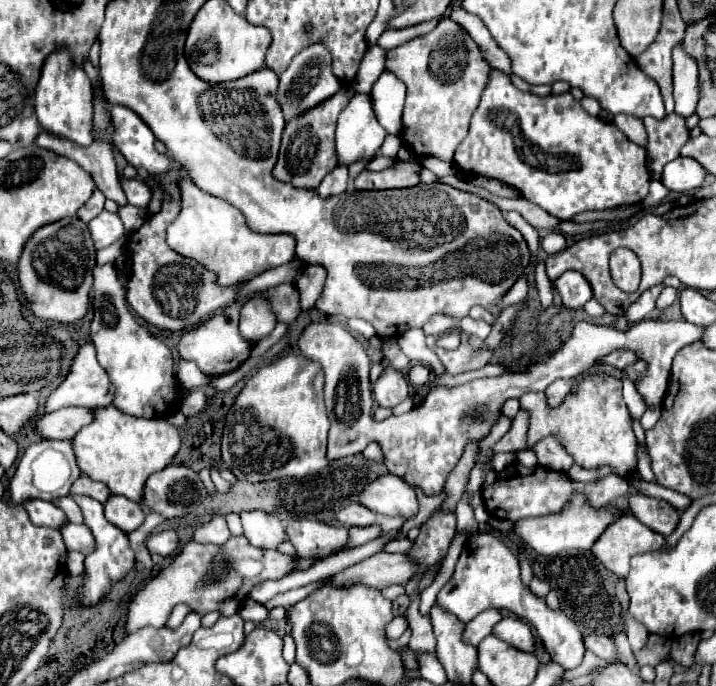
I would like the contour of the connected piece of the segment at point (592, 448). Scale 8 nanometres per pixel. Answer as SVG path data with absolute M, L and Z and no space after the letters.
M588 375L578 382L578 388L570 392L560 406L550 406L544 392L526 392L520 398L520 408L528 412L528 450L534 448L546 436L556 436L564 450L582 468L612 466L618 474L634 474L638 466L638 442L628 426L628 408L622 398L622 378Z

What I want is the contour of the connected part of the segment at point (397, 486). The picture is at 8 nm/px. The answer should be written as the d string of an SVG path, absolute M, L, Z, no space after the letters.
M394 474L380 476L360 494L360 504L384 516L402 516L404 522L418 514L418 496L410 484Z

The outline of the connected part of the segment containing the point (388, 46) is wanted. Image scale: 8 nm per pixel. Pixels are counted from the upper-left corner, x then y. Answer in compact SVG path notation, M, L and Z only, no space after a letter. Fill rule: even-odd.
M438 16L436 20L432 22L422 22L422 24L416 24L416 26L410 26L410 28L404 28L404 30L386 30L380 38L378 38L378 46L384 48L384 50L392 50L416 36L422 36L422 34L428 34L430 30L436 28L436 22L440 22L444 16Z

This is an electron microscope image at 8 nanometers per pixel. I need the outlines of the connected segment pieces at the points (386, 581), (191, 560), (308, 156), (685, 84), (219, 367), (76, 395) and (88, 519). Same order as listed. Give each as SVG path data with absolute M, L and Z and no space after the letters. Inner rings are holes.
M378 552L330 576L326 580L326 586L348 588L354 584L364 584L364 586L382 590L392 584L406 584L414 572L416 572L416 566L410 564L410 560L406 560L404 554L400 556L400 554Z
M230 536L226 544L198 544L188 542L172 560L172 564L160 570L142 590L136 592L128 606L128 616L124 624L124 634L136 632L138 628L164 628L168 616L176 604L188 604L192 612L208 614L218 610L222 616L232 616L238 612L242 600L246 600L252 588L266 580L280 580L290 572L310 568L318 558L288 556L278 550L254 548L246 536ZM210 554L214 558L210 560Z
M348 84L340 88L338 94L328 98L326 102L318 104L318 108L306 112L302 118L292 120L282 136L282 146L278 154L278 162L272 170L274 178L278 182L294 184L296 188L318 188L322 178L336 168L336 154L334 154L334 130L336 130L336 118L342 112L342 108L350 102L354 96L354 88Z
M676 44L672 48L672 60L674 60L676 114L690 116L690 114L694 114L694 110L698 106L698 96L700 96L698 64L694 58L686 56L682 44Z
M251 294L245 297L243 300L238 300L230 306L226 306L220 314L214 314L210 316L204 324L200 324L198 328L194 330L188 330L180 344L178 344L178 352L182 358L186 360L194 360L198 364L198 368L206 374L206 376L220 376L220 374L228 374L228 372L234 372L240 364L244 364L254 346L256 344L250 344L250 340L245 340L239 332L238 318L240 318L240 310L242 310L242 304L245 304L248 300L254 297L255 294Z
M90 342L82 344L78 354L72 360L72 366L64 378L64 382L46 398L44 402L44 412L56 412L60 408L68 408L68 406L76 406L76 408L94 408L94 406L108 406L112 404L112 396L114 396L114 388L110 384L108 374L104 372L104 368L98 364L96 360L96 352L94 346Z
M72 496L76 500L76 504L80 506L82 514L84 514L84 524L92 530L94 534L94 540L96 540L96 546L90 554L86 554L84 558L84 582L78 584L76 588L76 604L78 606L96 606L100 600L104 600L104 596L112 590L114 584L118 584L136 564L134 560L134 552L130 548L130 542L128 542L128 534L122 532L120 528L114 528L114 524L110 524L106 518L104 518L104 510L102 510L102 504L94 498L86 498L86 496Z

